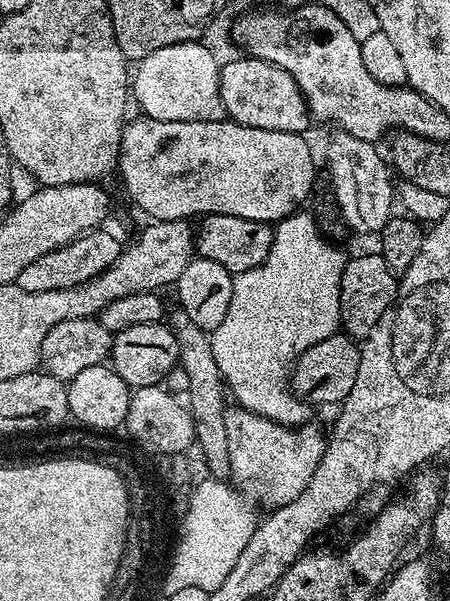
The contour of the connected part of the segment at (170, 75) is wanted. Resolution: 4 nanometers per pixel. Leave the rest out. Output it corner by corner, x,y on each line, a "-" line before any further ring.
201,41
188,43
176,43
167,45
163,49
155,49
147,57
143,57
135,67
131,75
131,95
141,106
140,114
149,116
155,121
177,122
203,122
224,120
226,118
225,106
219,97
219,73
221,63
216,59

